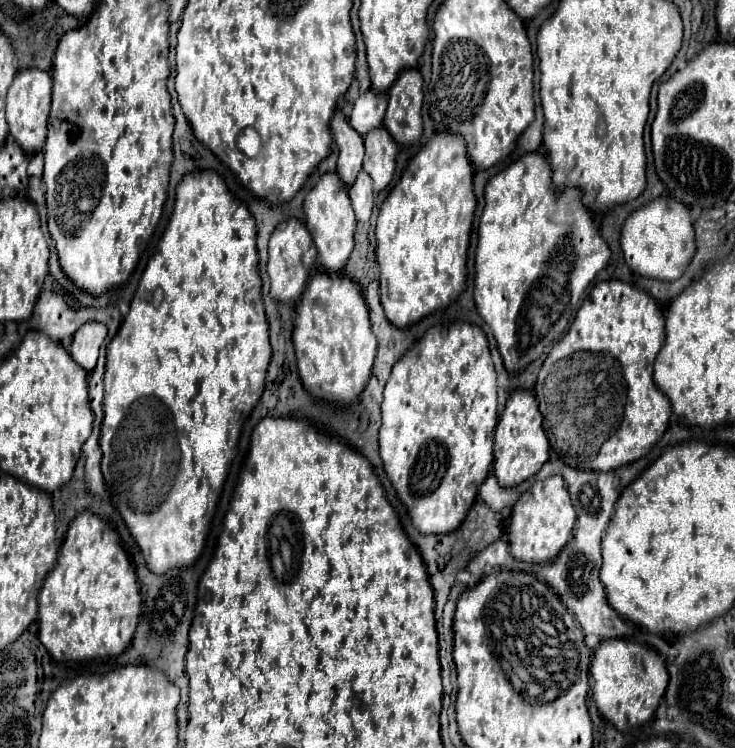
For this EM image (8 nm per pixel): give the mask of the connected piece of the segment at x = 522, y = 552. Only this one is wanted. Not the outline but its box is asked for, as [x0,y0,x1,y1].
[509,475,577,563]

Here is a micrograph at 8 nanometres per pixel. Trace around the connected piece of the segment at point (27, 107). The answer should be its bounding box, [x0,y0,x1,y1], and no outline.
[7,69,51,155]

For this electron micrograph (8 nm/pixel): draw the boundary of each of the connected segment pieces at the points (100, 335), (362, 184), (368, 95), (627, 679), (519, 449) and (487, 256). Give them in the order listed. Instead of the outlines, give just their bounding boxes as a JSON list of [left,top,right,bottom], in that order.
[[71,323,107,373],[349,173,373,223],[351,91,387,137],[591,639,669,731],[493,391,549,487],[475,153,609,375]]

